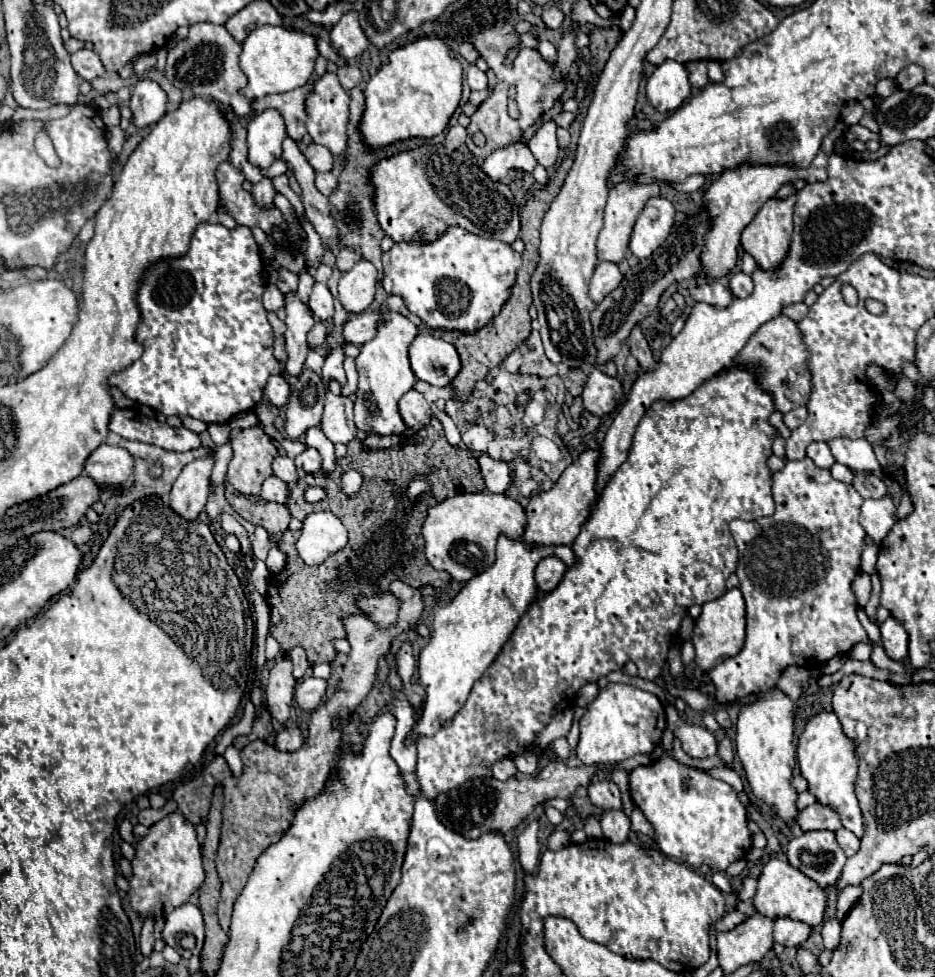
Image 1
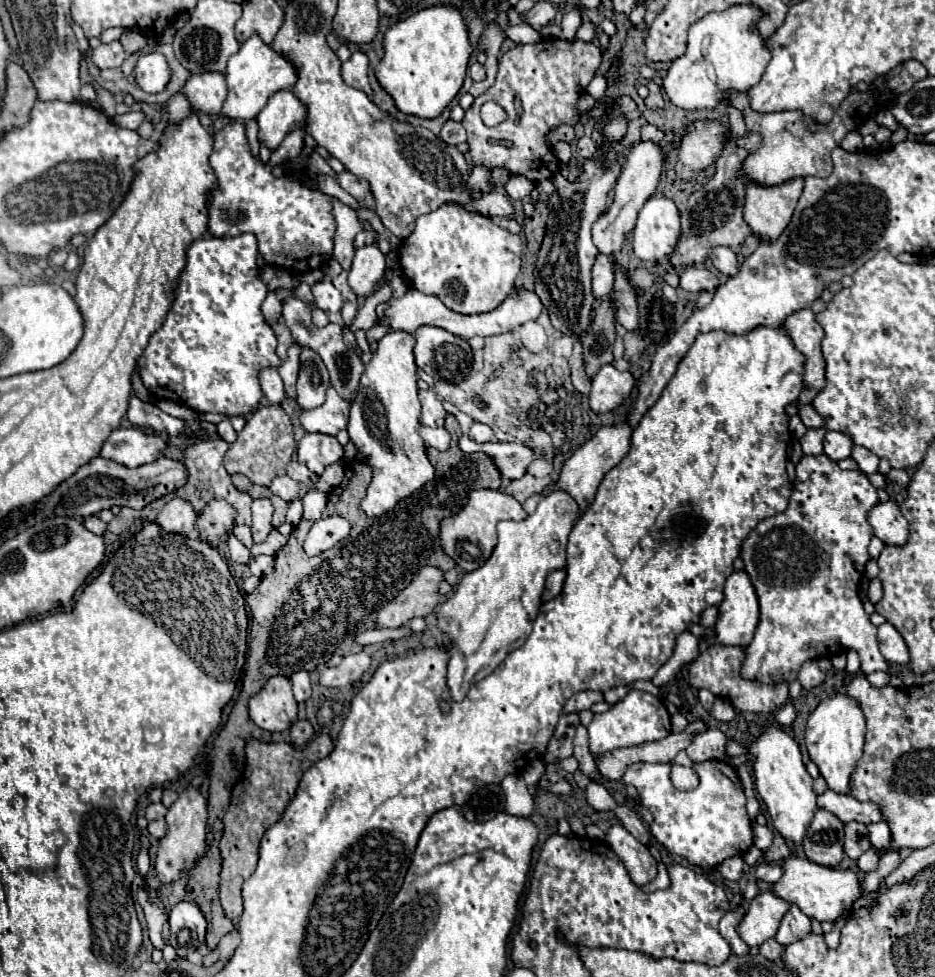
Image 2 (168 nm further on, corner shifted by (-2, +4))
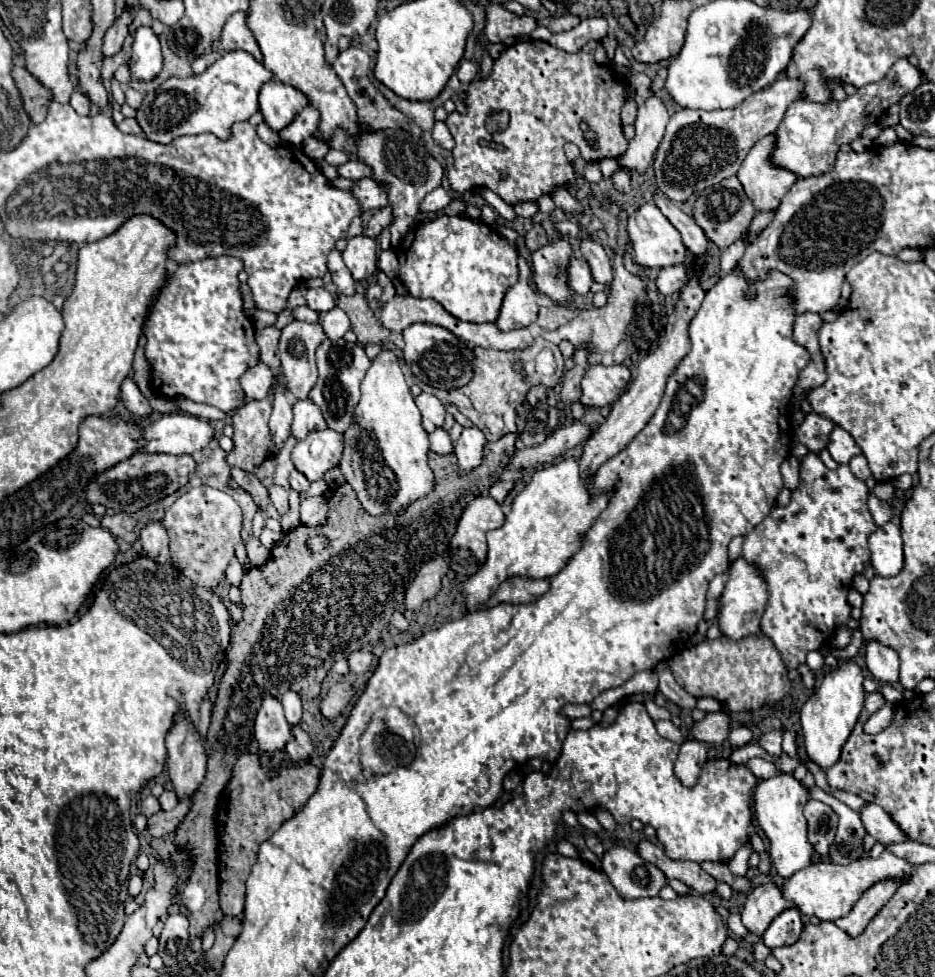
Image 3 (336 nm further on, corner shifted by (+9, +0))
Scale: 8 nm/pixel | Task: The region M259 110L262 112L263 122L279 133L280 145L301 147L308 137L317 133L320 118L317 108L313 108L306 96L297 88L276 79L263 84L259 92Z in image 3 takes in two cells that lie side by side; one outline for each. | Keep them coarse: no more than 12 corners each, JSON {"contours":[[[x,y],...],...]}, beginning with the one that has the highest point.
{"contours":[[[273,80],[259,92],[259,110],[274,132],[291,124],[308,100]],[[308,106],[279,132],[280,145],[301,147],[317,133],[317,108]]]}

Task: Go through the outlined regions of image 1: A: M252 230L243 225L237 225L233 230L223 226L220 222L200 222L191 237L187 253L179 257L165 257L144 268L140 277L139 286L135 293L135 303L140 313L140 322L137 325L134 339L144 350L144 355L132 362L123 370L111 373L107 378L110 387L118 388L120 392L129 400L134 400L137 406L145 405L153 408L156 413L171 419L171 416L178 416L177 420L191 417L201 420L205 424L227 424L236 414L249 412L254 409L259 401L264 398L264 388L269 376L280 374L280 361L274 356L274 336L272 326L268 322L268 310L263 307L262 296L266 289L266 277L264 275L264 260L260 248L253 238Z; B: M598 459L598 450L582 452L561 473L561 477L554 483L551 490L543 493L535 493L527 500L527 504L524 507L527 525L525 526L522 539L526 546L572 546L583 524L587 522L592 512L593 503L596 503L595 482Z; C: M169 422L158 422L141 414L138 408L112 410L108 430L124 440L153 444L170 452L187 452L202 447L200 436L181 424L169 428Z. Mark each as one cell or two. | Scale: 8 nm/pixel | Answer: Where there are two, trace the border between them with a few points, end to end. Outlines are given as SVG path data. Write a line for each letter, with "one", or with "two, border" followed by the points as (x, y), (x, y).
A: one
B: one
C: one

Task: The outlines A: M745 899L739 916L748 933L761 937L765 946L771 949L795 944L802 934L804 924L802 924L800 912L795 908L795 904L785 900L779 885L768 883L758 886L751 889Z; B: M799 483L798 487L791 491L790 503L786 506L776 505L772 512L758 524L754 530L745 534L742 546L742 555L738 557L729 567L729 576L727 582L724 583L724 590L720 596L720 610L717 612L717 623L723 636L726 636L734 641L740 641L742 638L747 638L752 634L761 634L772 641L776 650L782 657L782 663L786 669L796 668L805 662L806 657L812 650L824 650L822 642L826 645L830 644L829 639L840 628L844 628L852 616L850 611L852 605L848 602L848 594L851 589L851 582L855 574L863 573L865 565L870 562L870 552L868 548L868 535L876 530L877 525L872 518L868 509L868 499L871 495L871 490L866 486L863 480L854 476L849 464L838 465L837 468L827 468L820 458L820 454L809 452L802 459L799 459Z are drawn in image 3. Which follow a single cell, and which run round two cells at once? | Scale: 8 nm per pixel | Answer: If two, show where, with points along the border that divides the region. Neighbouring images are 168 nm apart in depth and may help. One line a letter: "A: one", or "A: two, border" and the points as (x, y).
A: two, border (794, 907), (790, 906), (784, 909), (760, 936)
B: two, border (740, 557), (745, 559), (765, 581), (768, 595), (758, 624), (759, 632)

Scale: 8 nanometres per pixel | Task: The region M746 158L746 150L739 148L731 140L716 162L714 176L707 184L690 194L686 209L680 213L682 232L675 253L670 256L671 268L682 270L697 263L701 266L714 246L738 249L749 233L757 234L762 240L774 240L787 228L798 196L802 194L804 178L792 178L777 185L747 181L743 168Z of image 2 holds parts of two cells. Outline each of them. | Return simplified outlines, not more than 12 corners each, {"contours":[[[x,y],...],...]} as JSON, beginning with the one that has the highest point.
{"contours":[[[731,140],[714,176],[690,194],[671,268],[701,266],[714,246],[738,249],[746,150]],[[804,178],[748,181],[744,220],[774,240],[787,228]]]}

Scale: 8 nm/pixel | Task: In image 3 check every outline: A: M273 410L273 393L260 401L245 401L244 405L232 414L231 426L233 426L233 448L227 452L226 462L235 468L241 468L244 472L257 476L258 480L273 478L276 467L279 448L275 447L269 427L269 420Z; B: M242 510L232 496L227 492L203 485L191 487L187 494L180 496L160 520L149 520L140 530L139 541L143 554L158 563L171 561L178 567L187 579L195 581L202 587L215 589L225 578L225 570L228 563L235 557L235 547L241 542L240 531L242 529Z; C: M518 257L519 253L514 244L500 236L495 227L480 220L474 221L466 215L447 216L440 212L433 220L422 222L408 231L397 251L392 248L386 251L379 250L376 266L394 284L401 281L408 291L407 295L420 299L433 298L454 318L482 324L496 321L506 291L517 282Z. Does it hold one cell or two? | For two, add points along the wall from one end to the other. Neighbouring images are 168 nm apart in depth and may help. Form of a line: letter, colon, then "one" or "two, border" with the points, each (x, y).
A: one
B: two, border (161, 519), (168, 537), (170, 559)
C: two, border (396, 251), (399, 264), (397, 269), (399, 280)

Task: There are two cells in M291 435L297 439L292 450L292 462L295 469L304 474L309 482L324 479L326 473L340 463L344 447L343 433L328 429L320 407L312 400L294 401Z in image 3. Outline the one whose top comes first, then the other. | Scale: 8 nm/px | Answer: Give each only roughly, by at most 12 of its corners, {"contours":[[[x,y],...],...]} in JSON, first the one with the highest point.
{"contours":[[[294,401],[291,435],[297,441],[328,425],[317,404]],[[312,431],[292,462],[312,483],[338,466],[343,433]]]}

